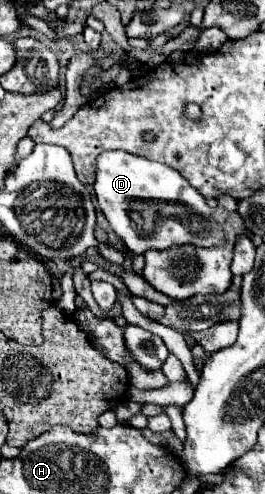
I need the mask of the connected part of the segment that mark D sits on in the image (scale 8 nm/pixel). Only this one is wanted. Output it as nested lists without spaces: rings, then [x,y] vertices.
[[[121,150],[101,152],[101,156],[97,156],[93,188],[99,208],[113,232],[135,254],[143,254],[149,248],[163,250],[187,242],[197,246],[217,246],[225,240],[221,226],[209,220],[211,208],[205,204],[205,198],[177,170],[161,162],[151,162]]]

